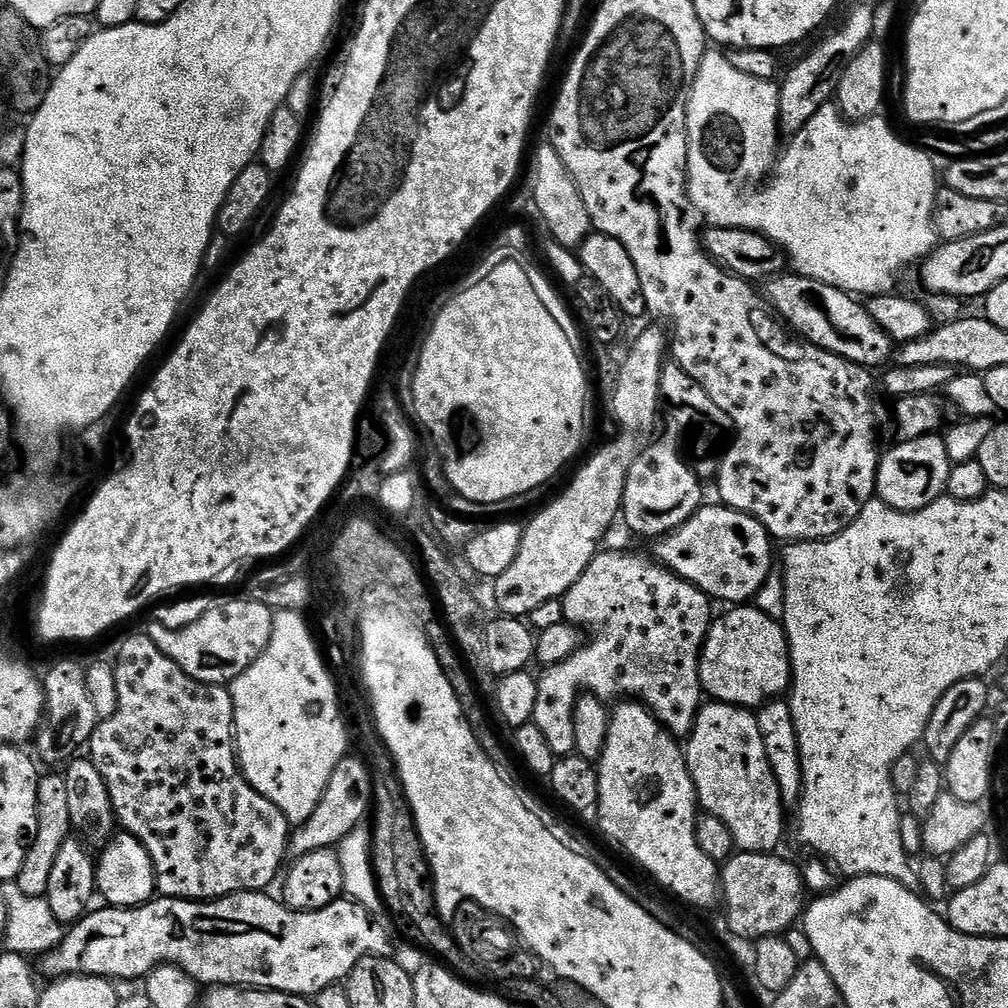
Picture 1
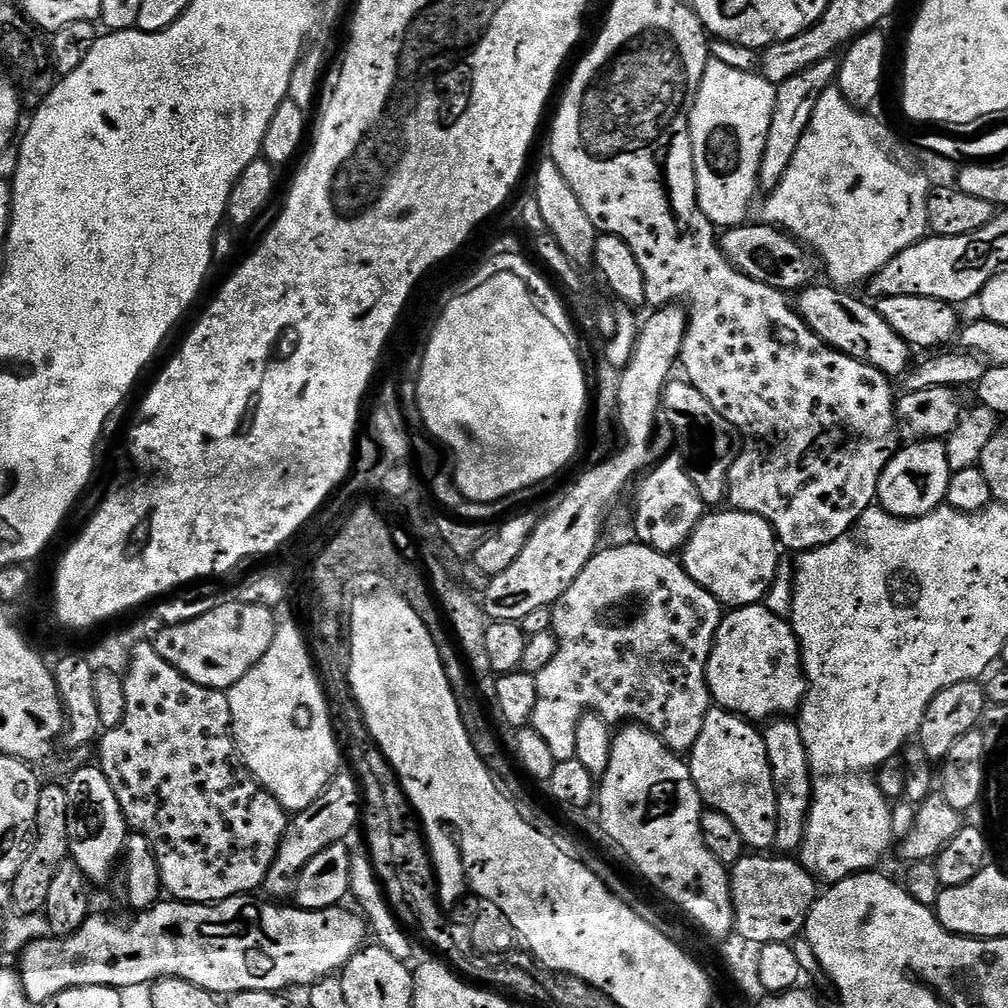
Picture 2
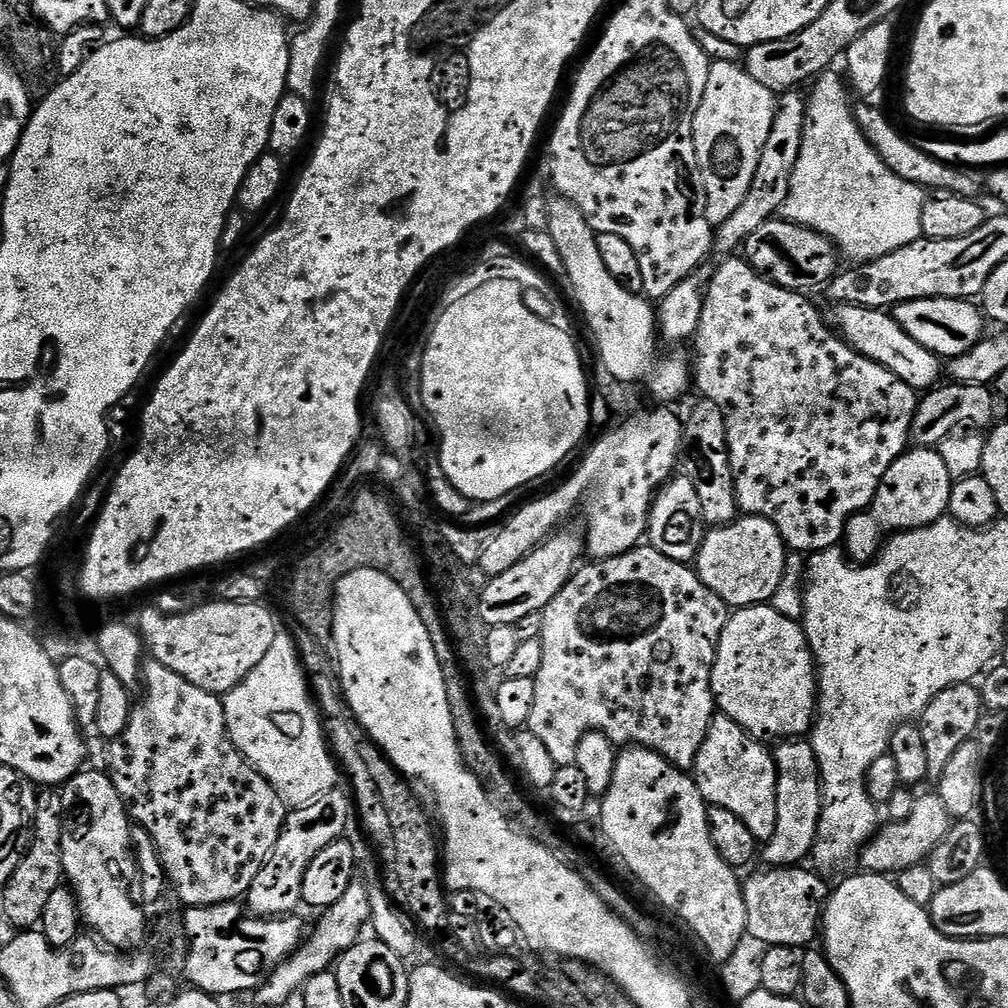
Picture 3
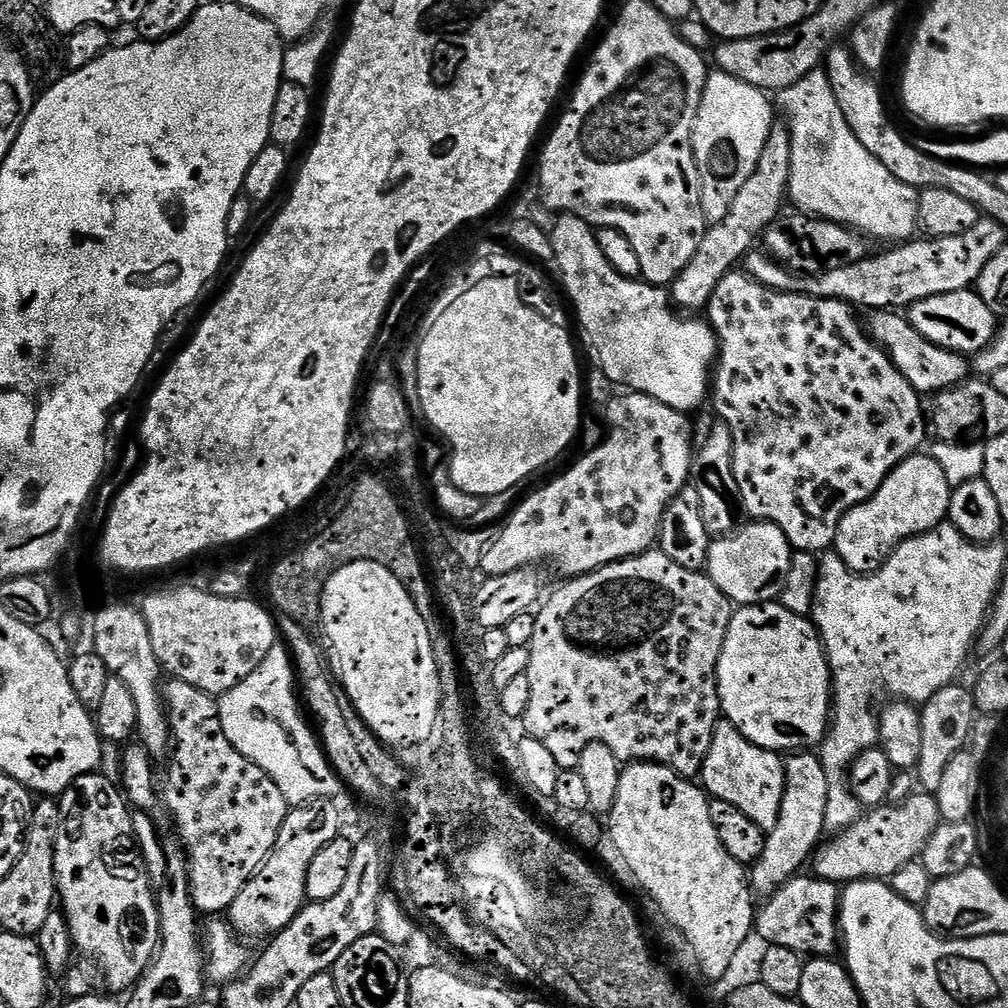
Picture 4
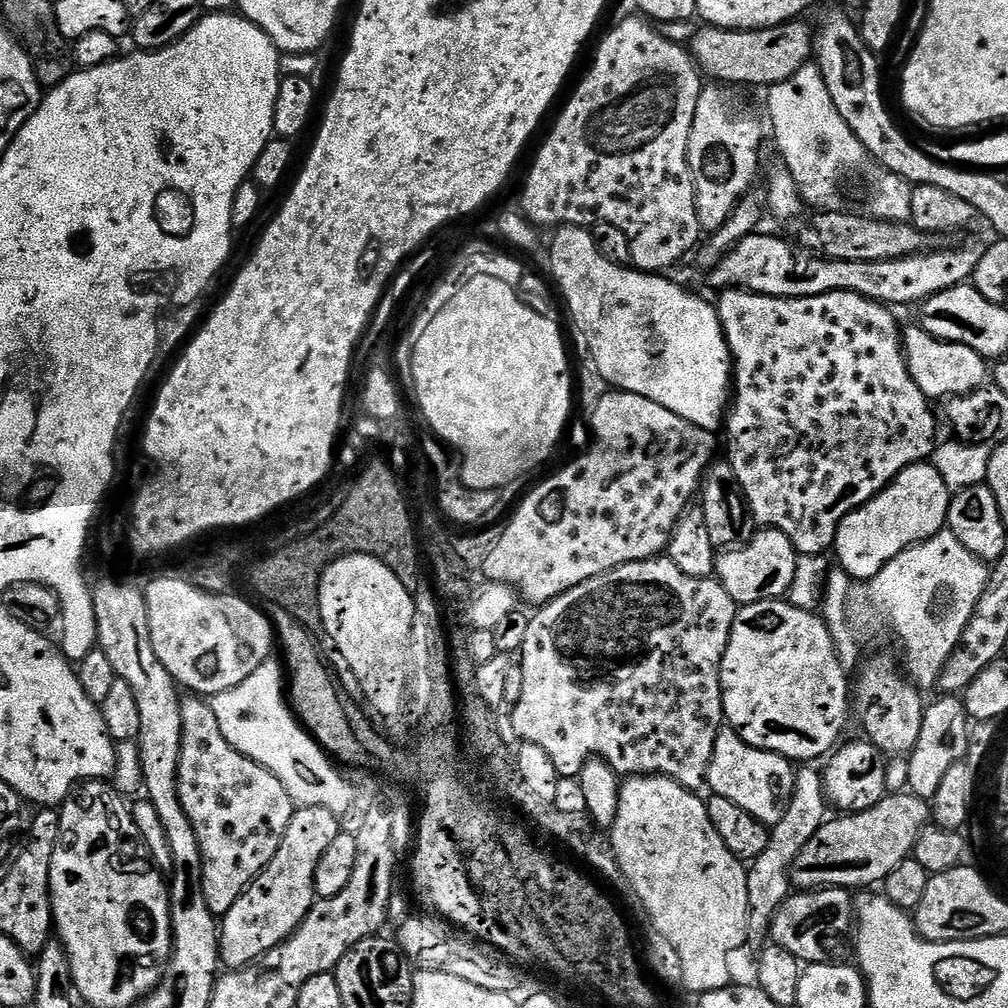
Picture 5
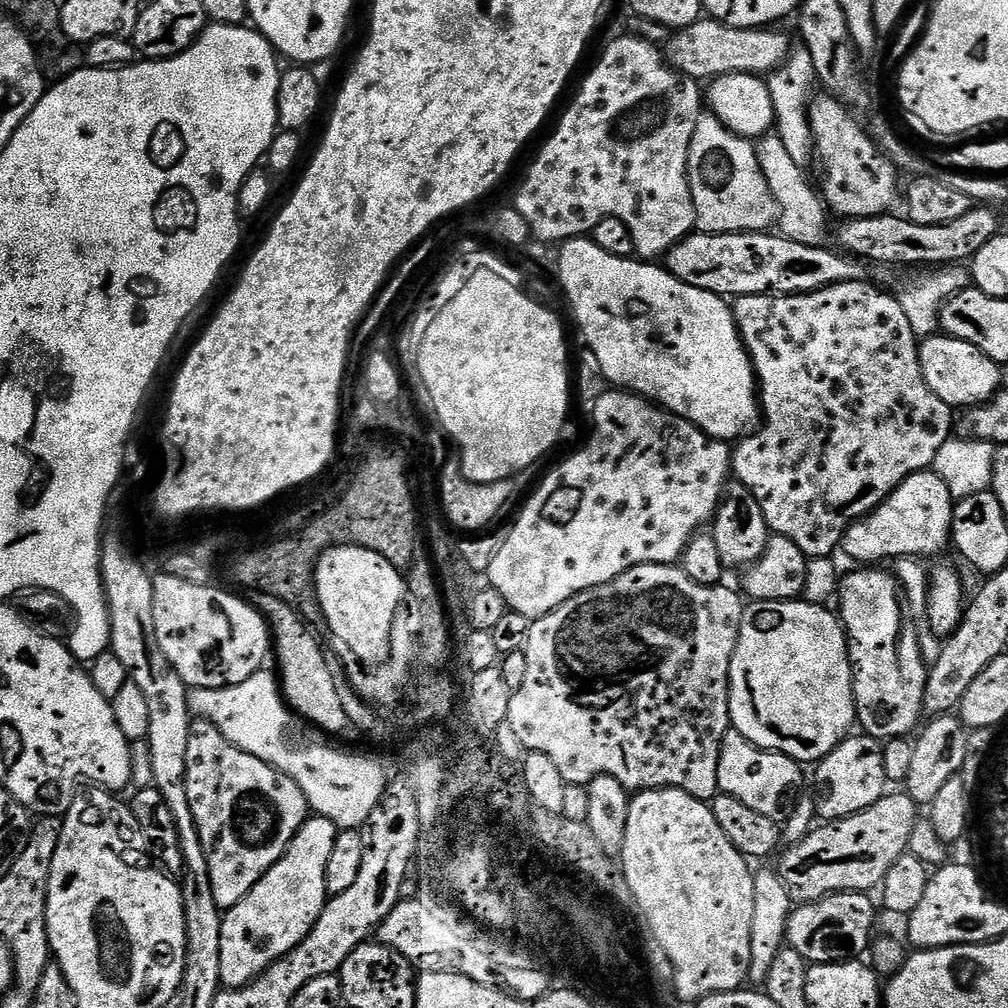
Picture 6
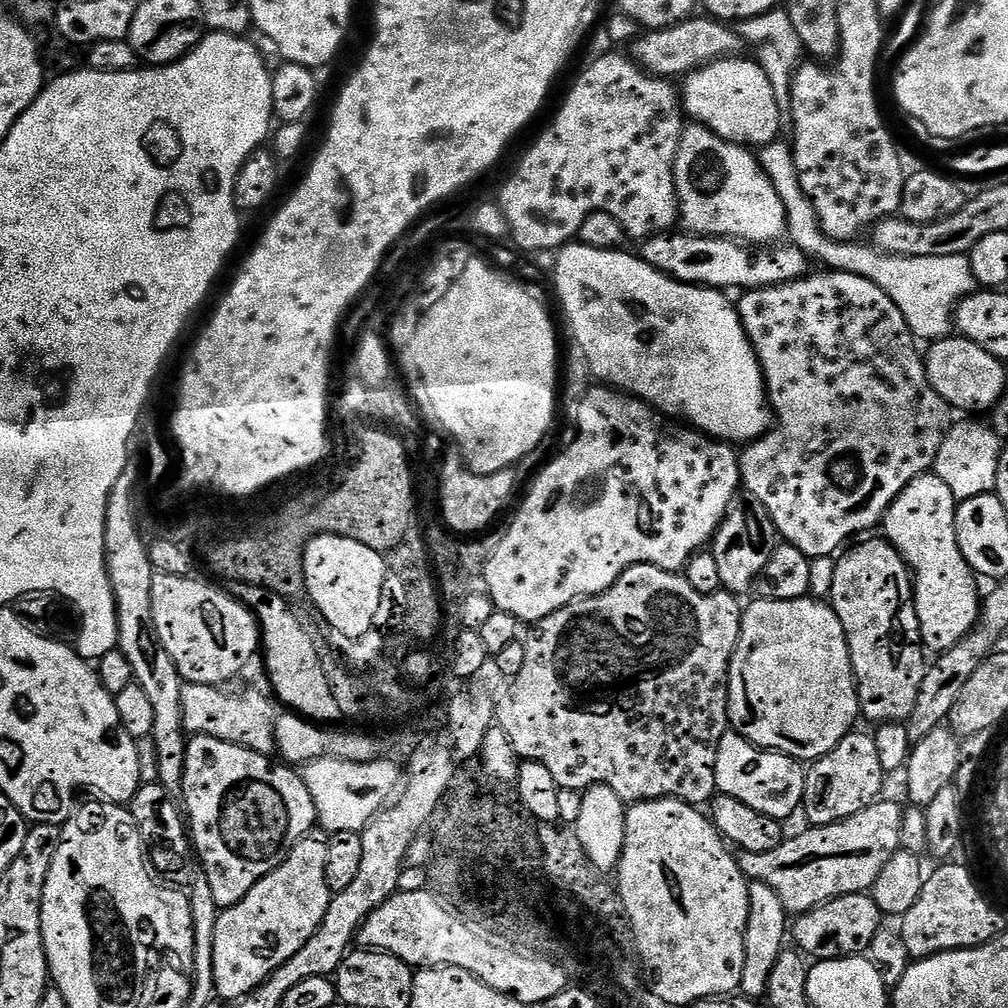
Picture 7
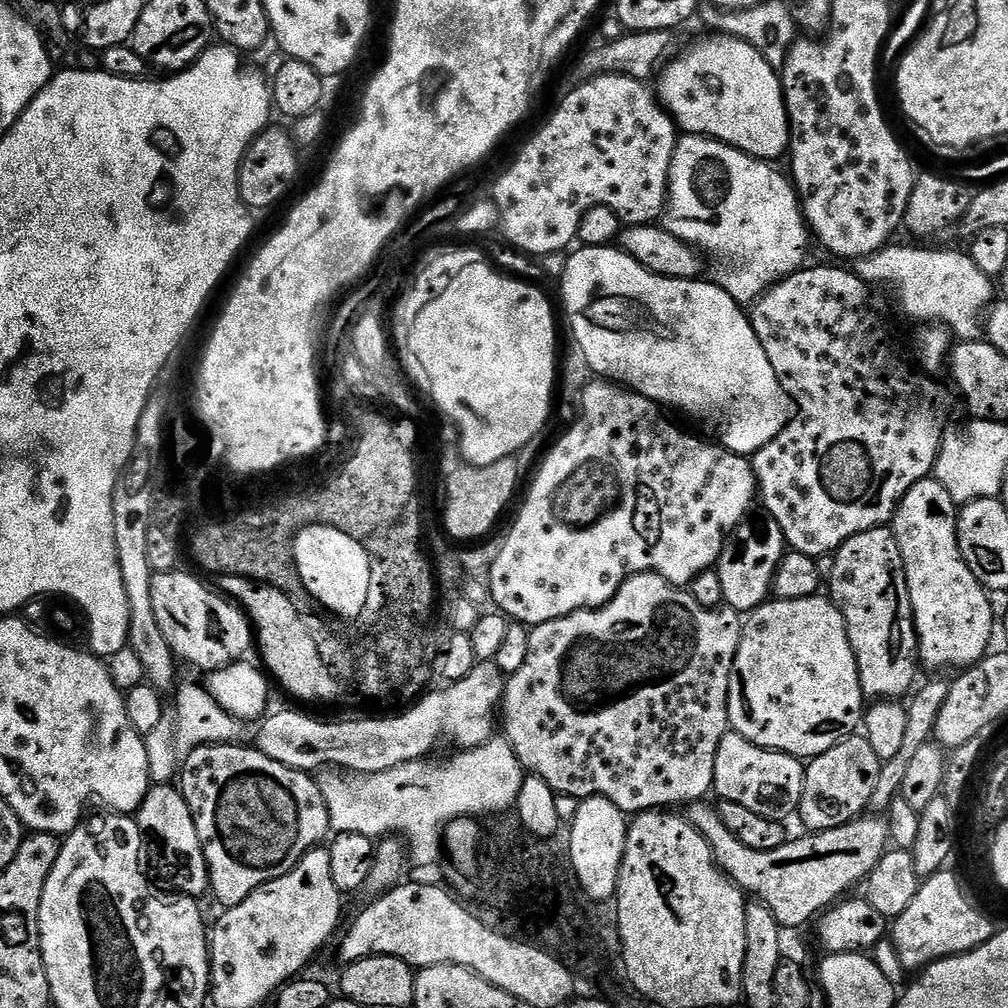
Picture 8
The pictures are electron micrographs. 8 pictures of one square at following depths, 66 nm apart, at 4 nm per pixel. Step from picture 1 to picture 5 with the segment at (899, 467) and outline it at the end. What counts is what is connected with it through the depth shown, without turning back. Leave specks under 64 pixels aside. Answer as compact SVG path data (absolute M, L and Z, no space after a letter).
M932 462L912 464L902 469L874 499L842 518L834 545L834 553L840 559L839 567L851 569L852 536L868 536L864 544L864 560L873 564L876 570L886 567L895 556L902 554L902 550L937 536L945 531L952 498L953 493Z

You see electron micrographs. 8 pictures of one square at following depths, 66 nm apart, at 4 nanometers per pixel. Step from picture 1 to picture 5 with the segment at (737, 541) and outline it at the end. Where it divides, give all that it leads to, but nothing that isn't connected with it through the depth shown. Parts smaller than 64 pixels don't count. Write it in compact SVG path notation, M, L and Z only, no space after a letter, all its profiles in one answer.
M764 528L757 531L747 544L721 551L716 557L714 576L738 606L778 600L789 595L797 557L796 548L786 534L777 528Z

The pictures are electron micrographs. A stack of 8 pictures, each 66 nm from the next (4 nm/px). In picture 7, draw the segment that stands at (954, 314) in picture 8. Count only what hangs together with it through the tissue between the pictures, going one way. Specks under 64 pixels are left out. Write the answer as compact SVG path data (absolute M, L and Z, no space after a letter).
M777 140L774 143L763 145L758 152L760 168L763 169L767 177L770 178L772 185L782 199L783 208L787 212L787 237L791 245L802 250L811 261L822 263L825 269L835 272L844 272L858 274L859 277L866 278L867 281L874 282L883 293L886 293L892 302L902 311L902 316L906 324L910 326L913 336L917 341L934 342L938 339L947 339L954 330L954 313L957 304L961 300L972 295L977 291L978 285L974 278L974 270L970 270L970 262L967 256L947 257L913 257L906 258L900 255L888 255L885 252L878 251L870 244L860 246L858 242L838 241L830 239L821 229L817 220L817 212L813 208L808 196L802 190L800 175L797 172L796 163L793 160L791 145L783 140Z

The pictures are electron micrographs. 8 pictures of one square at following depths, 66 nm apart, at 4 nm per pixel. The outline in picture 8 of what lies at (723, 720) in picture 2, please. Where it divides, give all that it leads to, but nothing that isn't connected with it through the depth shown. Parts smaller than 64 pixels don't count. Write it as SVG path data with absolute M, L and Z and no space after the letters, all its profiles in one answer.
M729 731L718 746L718 758L714 762L714 792L720 795L721 801L738 802L738 806L747 806L754 814L762 814L762 818L770 818L781 822L797 811L804 793L805 765L799 759L785 752L776 752L773 748L759 748L749 742L745 736Z

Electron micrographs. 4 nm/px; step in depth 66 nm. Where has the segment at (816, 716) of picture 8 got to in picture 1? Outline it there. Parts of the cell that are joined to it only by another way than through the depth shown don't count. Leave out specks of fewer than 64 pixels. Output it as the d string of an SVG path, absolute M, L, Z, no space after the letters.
M736 606L728 610L721 620L720 617L713 619L712 628L704 639L704 650L700 654L700 681L713 701L736 704L739 708L749 710L759 709L760 705L783 697L792 687L792 663L783 623L768 617L755 606Z

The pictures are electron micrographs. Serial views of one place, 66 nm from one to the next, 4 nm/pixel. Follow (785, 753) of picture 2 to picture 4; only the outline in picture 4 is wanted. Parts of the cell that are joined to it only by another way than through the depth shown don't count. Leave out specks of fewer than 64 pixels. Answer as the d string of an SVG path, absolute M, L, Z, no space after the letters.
M812 750L793 752L784 760L786 786L782 794L782 810L774 830L766 833L766 847L762 858L750 868L750 887L757 897L767 898L778 891L786 881L811 861L815 851L825 839L826 802L830 791L830 777L824 762Z

